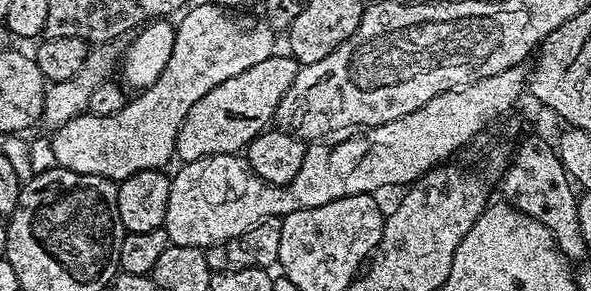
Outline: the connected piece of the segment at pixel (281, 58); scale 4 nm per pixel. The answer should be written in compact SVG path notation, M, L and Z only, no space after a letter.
M276 52L268 60L244 68L240 76L224 80L224 84L216 84L212 92L200 96L188 116L184 116L184 124L180 124L174 149L177 161L185 164L217 154L245 151L252 139L271 125L276 108L280 100L284 100L284 92L292 88L292 80L296 80L299 69L298 61L289 53Z

